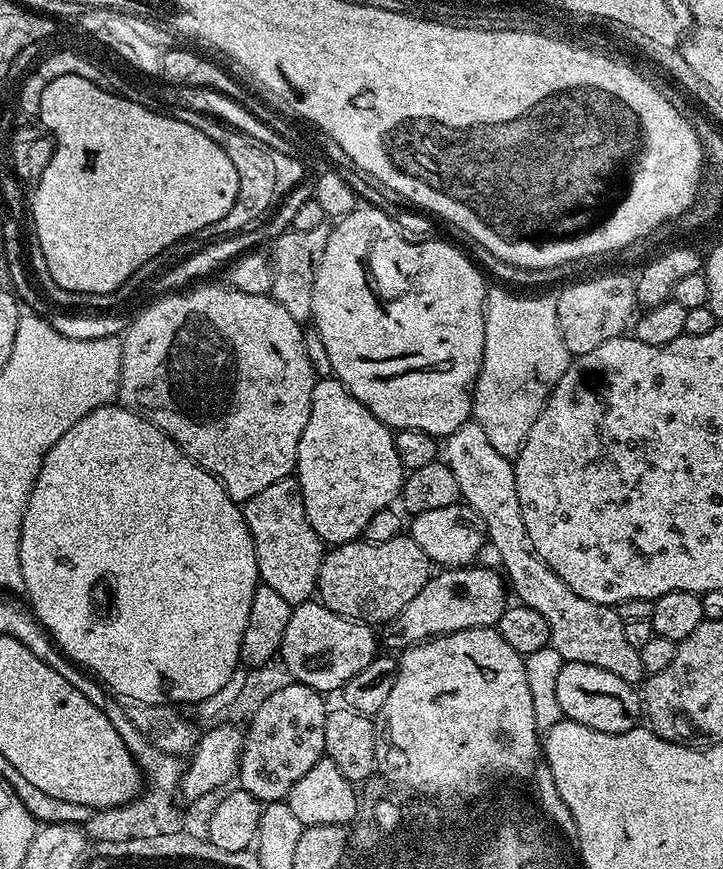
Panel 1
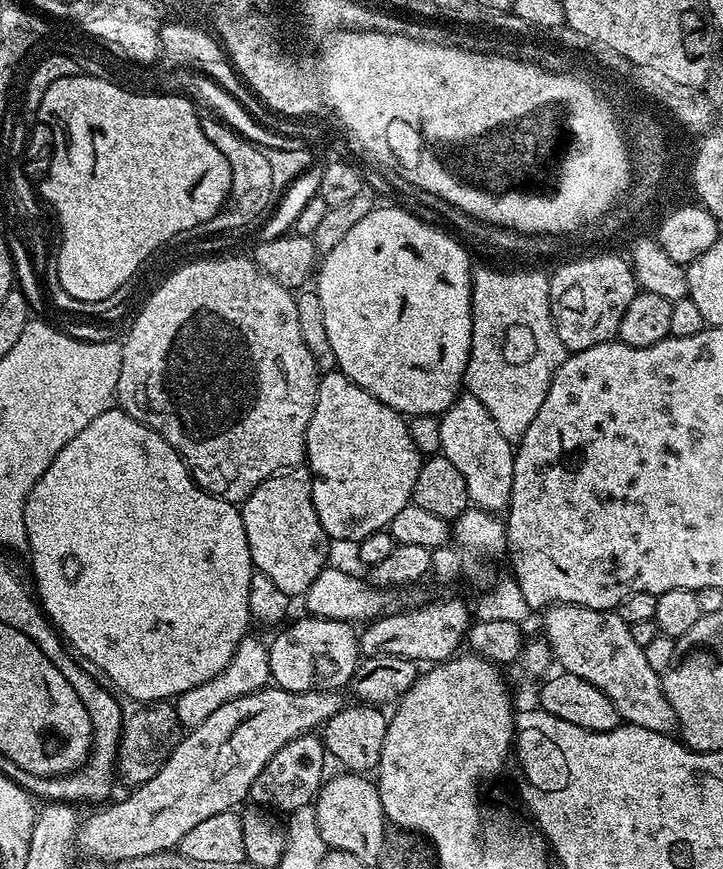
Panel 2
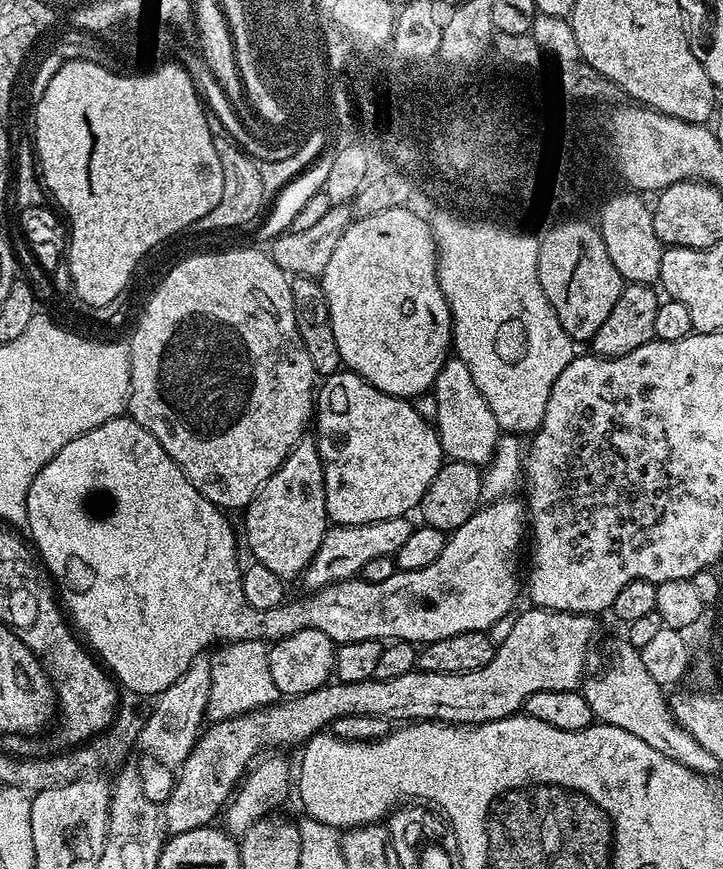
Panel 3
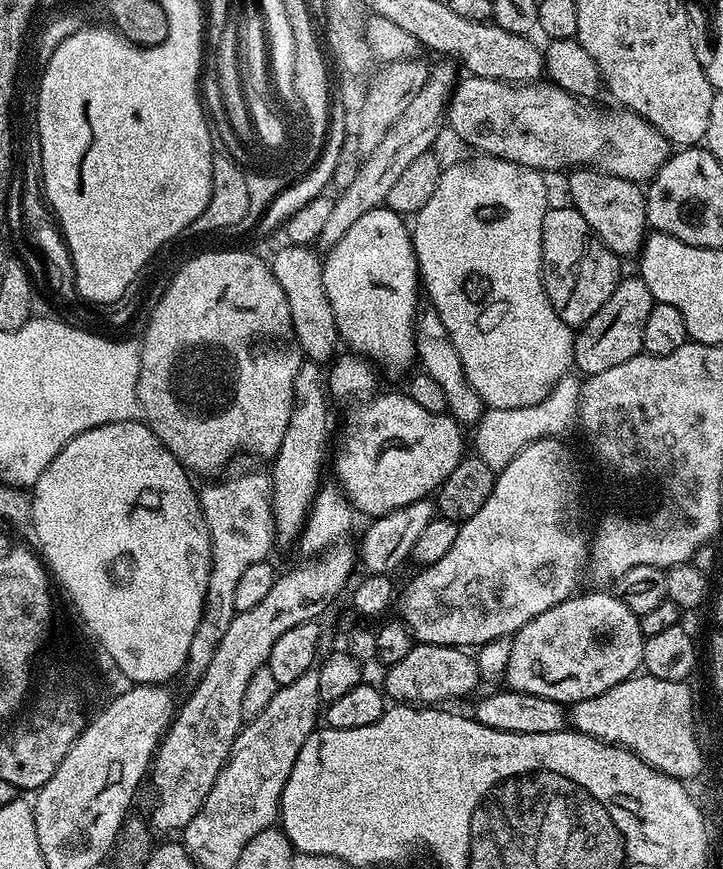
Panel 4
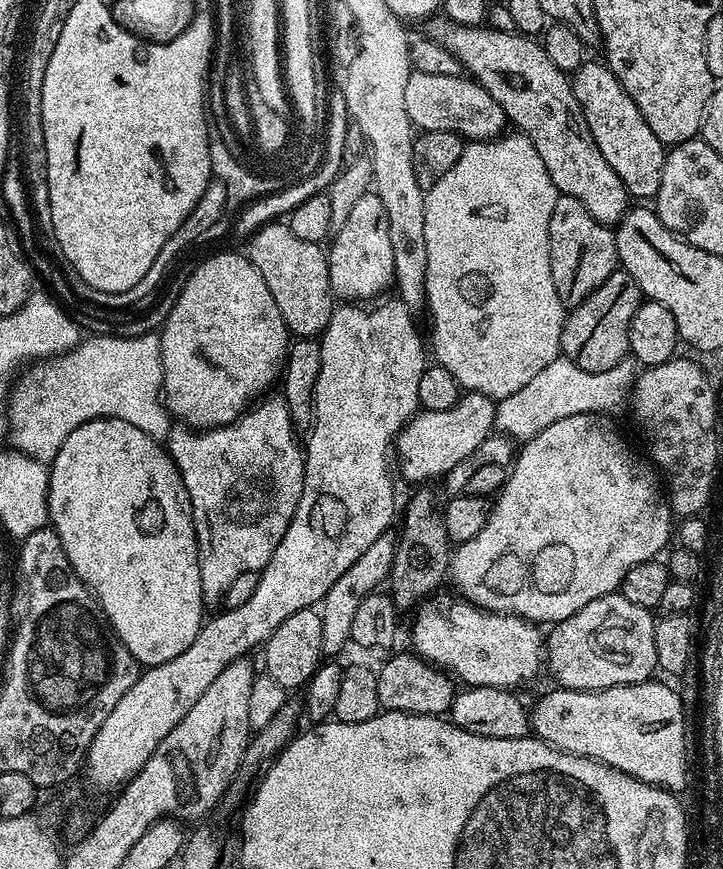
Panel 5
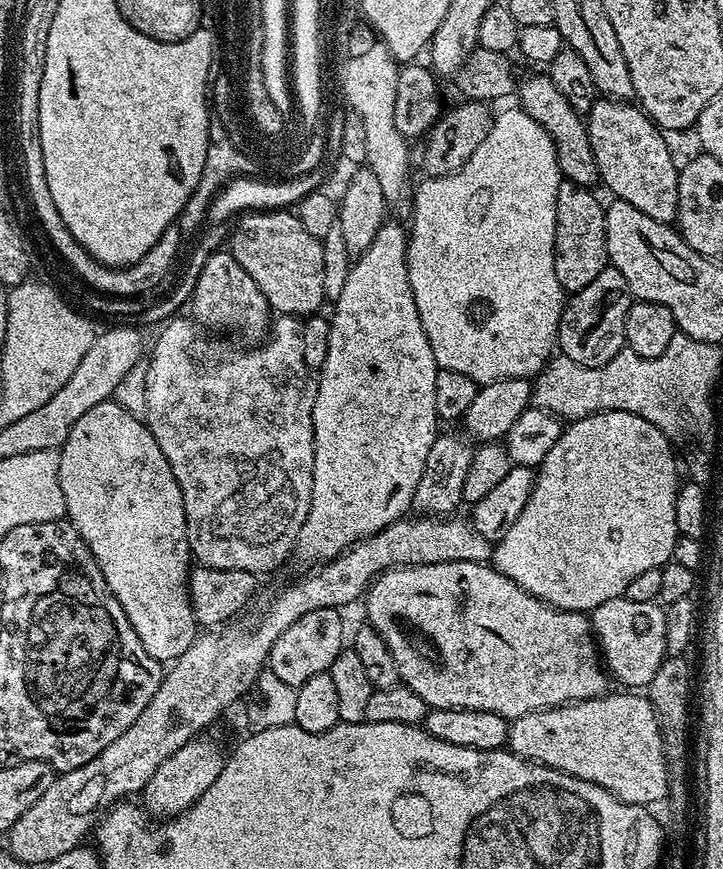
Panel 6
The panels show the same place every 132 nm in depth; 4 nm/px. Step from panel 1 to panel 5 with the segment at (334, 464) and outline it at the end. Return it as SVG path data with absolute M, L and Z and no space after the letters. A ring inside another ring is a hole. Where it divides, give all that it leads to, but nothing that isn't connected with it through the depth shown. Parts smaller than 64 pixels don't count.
M465 391L460 401L450 410L434 410L416 413L409 420L394 441L394 460L398 465L398 472L408 480L424 480L420 482L432 482L435 478L443 478L450 470L450 466L458 466L462 458L474 454L478 446L486 437L493 435L496 425L497 401L489 396L483 396L480 392Z

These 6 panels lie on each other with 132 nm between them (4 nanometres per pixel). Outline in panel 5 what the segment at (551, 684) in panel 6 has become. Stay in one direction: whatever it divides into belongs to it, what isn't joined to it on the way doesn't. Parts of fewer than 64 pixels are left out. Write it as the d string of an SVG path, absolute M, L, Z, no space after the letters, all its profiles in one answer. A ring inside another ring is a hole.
M456 594L440 595L423 601L414 612L410 648L421 660L470 688L490 686L516 690L519 684L530 683L542 672L546 640L531 620L487 612Z

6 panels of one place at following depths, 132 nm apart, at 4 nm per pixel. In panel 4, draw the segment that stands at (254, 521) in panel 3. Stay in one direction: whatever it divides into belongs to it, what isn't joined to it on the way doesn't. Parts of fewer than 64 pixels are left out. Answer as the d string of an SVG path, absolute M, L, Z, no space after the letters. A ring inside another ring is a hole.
M305 359L300 365L298 370L298 378L295 379L294 384L294 406L290 410L290 422L286 426L286 434L282 438L282 446L278 446L278 454L271 461L272 468L270 467L270 475L272 478L272 509L274 510L274 522L276 523L276 544L282 546L282 544L292 544L295 545L300 538L300 532L304 528L304 523L308 517L308 512L312 508L312 503L316 497L317 492L320 491L322 487L322 479L320 480L320 475L324 472L324 458L329 457L330 454L330 444L328 448L328 400L330 401L330 393L326 387L326 372L321 365L315 364L313 360Z

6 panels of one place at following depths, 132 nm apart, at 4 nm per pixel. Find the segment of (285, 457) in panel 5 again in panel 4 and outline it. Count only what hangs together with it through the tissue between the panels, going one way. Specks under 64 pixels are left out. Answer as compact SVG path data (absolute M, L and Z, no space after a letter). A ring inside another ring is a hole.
M264 471L227 476L220 478L225 480L205 483L208 485L201 487L198 492L200 509L206 518L212 543L212 569L210 582L206 586L202 618L198 622L198 630L194 630L194 639L190 641L188 660L184 663L182 673L183 679L188 679L192 686L198 683L202 674L206 674L206 666L210 666L210 658L214 658L218 642L222 642L230 622L234 622L237 613L234 589L238 587L242 574L249 566L254 566L254 562L268 560L276 544L271 475Z

